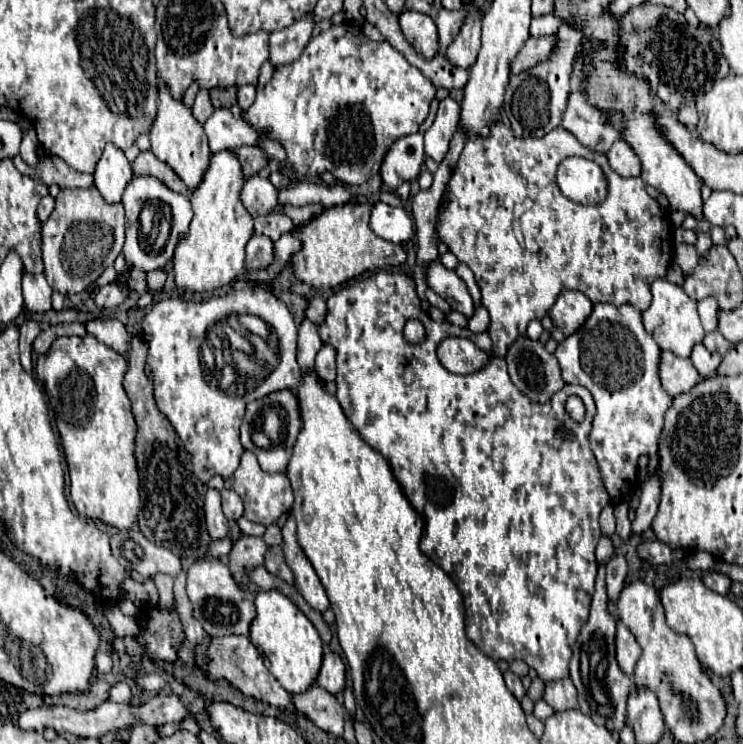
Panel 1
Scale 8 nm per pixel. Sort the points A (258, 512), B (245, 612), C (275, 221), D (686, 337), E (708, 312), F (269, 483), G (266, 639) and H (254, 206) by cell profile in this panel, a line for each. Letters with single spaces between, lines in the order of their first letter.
A F
B
C
D
E
G
H

